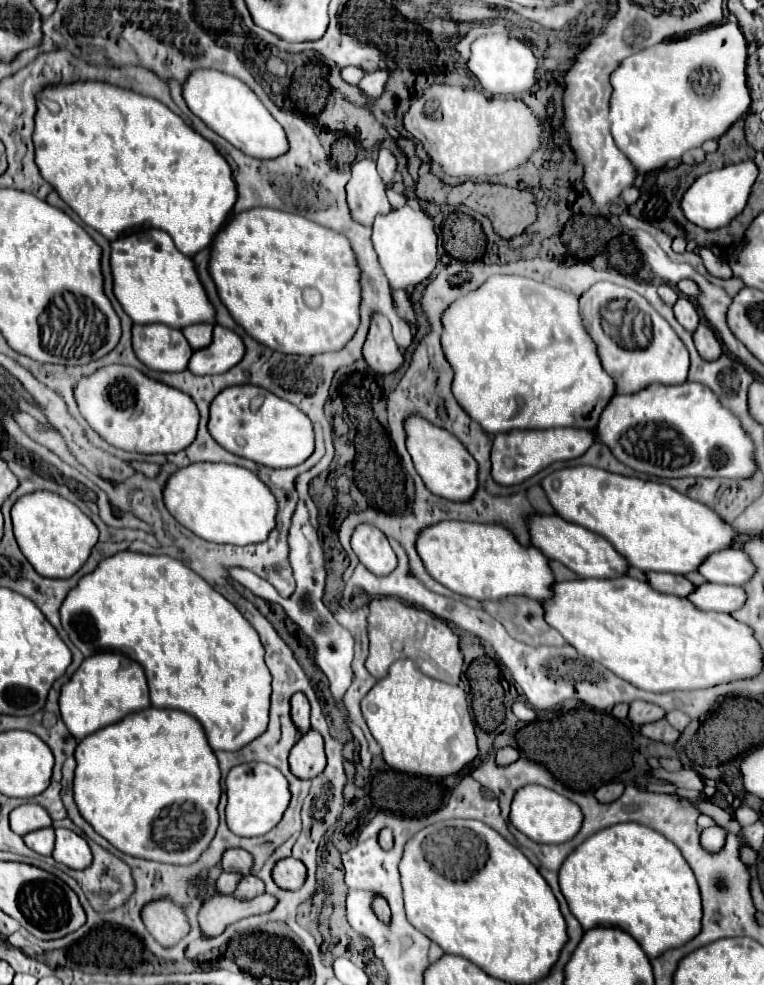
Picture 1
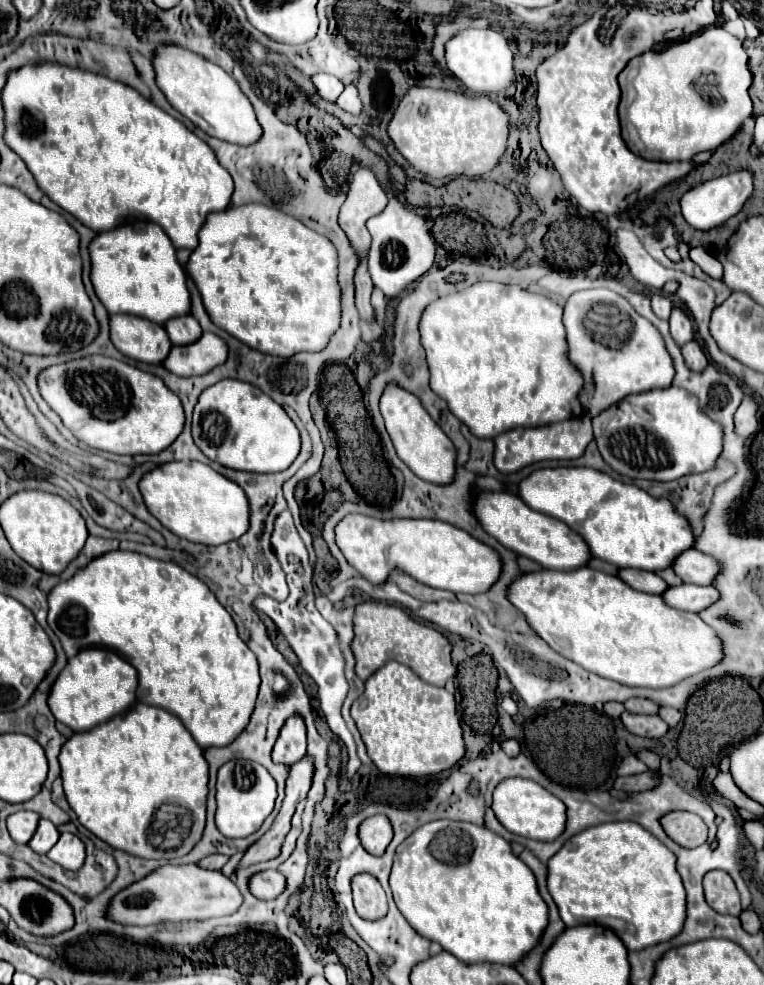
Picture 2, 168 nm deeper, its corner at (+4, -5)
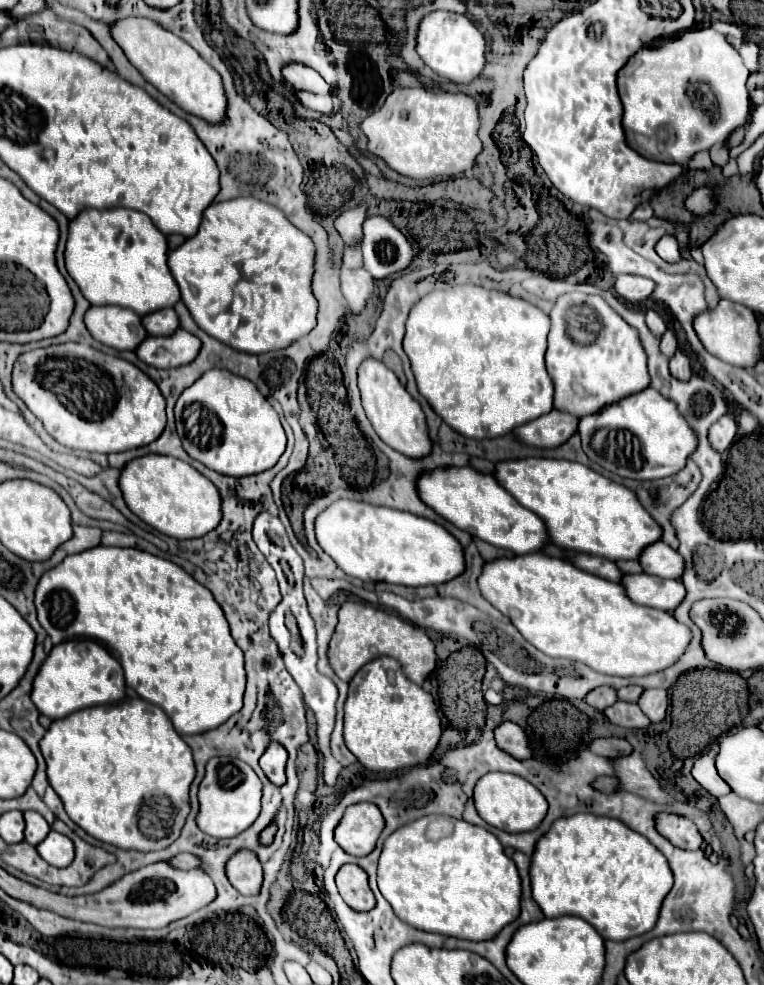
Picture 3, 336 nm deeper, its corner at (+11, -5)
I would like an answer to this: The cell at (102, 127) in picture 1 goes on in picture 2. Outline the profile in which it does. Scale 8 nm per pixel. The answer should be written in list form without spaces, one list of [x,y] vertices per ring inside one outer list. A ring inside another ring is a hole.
[[[57,62],[25,64],[25,66],[21,66],[17,70],[11,70],[7,74],[7,82],[5,82],[3,90],[1,90],[1,102],[3,102],[3,110],[5,110],[5,142],[9,142],[11,150],[27,164],[29,172],[33,172],[33,178],[35,178],[37,186],[55,204],[59,204],[65,212],[73,214],[79,222],[83,222],[85,226],[93,228],[95,232],[111,230],[117,224],[121,224],[125,218],[141,214],[141,216],[147,216],[149,220],[157,222],[167,232],[167,236],[173,240],[175,248],[189,248],[189,250],[193,250],[197,246],[197,234],[199,234],[207,214],[225,210],[229,200],[231,200],[233,180],[231,180],[229,172],[217,162],[217,156],[213,154],[213,150],[201,138],[197,138],[191,130],[187,130],[185,124],[175,120],[173,116],[165,114],[151,100],[143,98],[137,90],[133,90],[131,86],[125,86],[123,82],[117,82],[117,80],[111,80],[111,78],[105,78],[101,74],[93,74],[93,72],[87,72],[87,70],[61,66]]]

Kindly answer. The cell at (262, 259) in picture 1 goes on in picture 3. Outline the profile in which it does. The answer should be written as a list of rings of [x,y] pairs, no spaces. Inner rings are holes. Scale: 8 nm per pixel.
[[[242,196],[210,204],[204,210],[200,228],[194,238],[188,238],[182,246],[170,252],[168,266],[172,274],[176,272],[182,302],[186,302],[194,322],[198,322],[204,332],[212,334],[234,350],[264,354],[284,350],[314,330],[318,314],[318,300],[312,292],[314,258],[314,242],[302,230],[290,224],[276,206],[270,206],[252,196]]]

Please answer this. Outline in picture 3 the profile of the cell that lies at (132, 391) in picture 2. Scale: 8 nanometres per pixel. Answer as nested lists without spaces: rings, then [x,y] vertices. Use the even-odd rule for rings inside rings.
[[[68,342],[22,354],[14,364],[12,386],[26,406],[36,414],[36,418],[44,422],[44,428],[68,448],[100,454],[126,452],[152,444],[166,428],[166,400],[158,386],[134,364],[102,354],[86,344]]]

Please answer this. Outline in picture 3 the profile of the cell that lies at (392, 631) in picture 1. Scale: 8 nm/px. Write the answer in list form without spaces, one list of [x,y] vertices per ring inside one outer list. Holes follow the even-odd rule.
[[[360,600],[344,602],[338,612],[338,626],[328,648],[330,666],[334,668],[338,678],[342,678],[344,682],[350,682],[364,664],[380,656],[396,658],[402,664],[404,674],[420,686],[426,682],[428,674],[436,668],[434,642],[428,638],[424,628],[414,626],[396,614],[388,614],[382,608],[368,606],[366,602],[360,602]]]

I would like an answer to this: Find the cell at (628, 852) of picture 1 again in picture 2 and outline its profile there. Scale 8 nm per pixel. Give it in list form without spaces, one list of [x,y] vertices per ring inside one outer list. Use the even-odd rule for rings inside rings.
[[[605,822],[581,830],[575,838],[569,838],[561,846],[561,850],[547,862],[547,868],[547,890],[557,904],[565,926],[585,922],[607,926],[621,938],[627,950],[643,950],[665,942],[683,928],[685,888],[679,872],[675,870],[675,854],[637,822]]]

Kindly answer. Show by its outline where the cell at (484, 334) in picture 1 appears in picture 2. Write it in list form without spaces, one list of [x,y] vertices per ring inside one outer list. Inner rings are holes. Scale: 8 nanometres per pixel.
[[[477,282],[431,302],[419,322],[421,346],[429,362],[431,390],[445,398],[449,410],[477,438],[495,438],[517,426],[545,426],[581,416],[583,408],[577,394],[583,378],[565,358],[567,344],[561,316],[563,308],[553,300],[499,282]]]

